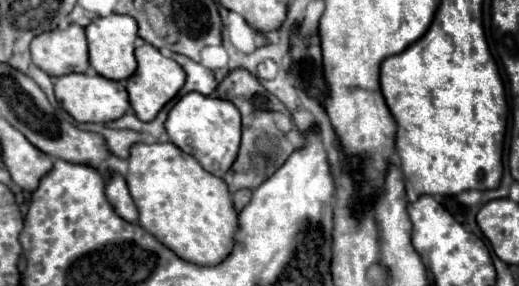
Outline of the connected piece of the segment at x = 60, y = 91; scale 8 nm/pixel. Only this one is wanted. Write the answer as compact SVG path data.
M67 74L55 80L55 96L61 108L71 114L77 122L107 124L121 118L129 110L129 94L121 82L107 80L99 74Z

